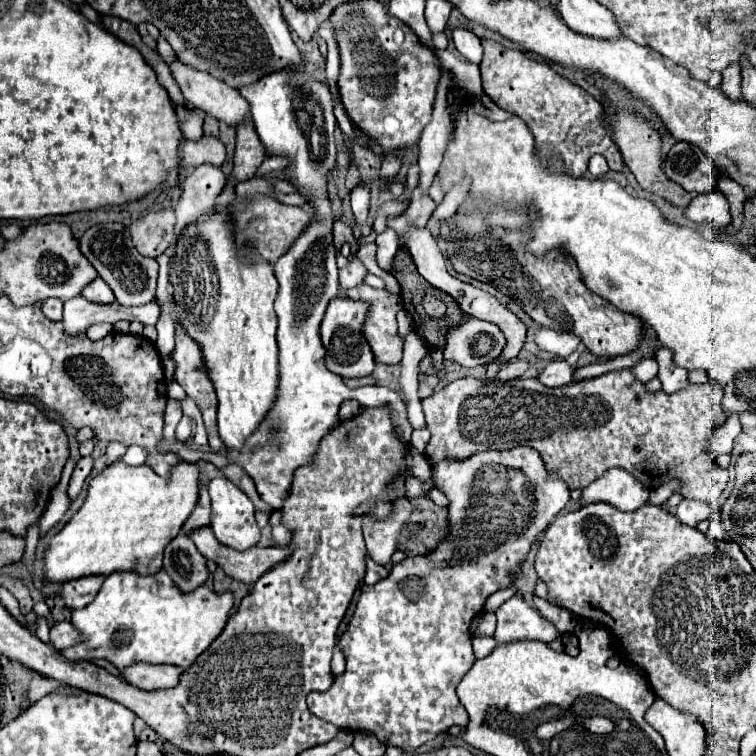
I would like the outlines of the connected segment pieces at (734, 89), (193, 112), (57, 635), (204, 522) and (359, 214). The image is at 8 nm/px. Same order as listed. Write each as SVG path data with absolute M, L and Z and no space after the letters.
M732 62L732 66L728 66L724 72L722 72L722 90L728 98L732 100L738 100L742 98L742 92L740 92L740 82L738 82L738 64Z
M178 106L176 116L186 140L198 140L202 136L202 122L204 122L202 110L196 110L196 108L184 110L184 106Z
M56 622L50 628L50 644L56 650L64 650L68 646L74 646L76 642L80 642L80 634L70 626L70 622Z
M200 484L200 496L198 496L196 508L192 510L192 514L184 522L182 532L188 534L192 528L200 528L200 526L208 526L208 524L210 524L210 496L206 492L206 486Z
M356 186L352 190L352 212L356 216L356 226L360 228L362 236L368 236L372 232L372 226L368 226L366 218L368 218L368 186Z

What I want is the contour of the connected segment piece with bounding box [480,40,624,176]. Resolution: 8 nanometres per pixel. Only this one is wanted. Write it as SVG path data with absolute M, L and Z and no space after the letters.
M482 40L482 48L484 68L480 68L480 74L486 96L502 110L520 116L528 124L540 154L558 152L574 176L588 170L588 160L594 154L602 154L608 160L610 170L622 170L622 154L610 136L610 128L604 124L604 108L598 100L552 70L548 62L534 56L530 58L520 50L506 48L494 40Z

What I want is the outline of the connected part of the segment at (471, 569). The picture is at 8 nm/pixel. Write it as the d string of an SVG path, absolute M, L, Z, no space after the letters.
M518 446L518 448L512 448L512 450L478 452L478 454L470 456L470 458L464 458L464 460L444 458L444 460L432 464L432 480L434 480L434 486L438 490L442 490L446 494L446 498L448 498L448 536L442 542L438 542L436 550L432 550L428 554L414 556L414 558L406 558L406 560L394 564L386 580L382 580L382 582L378 582L374 586L362 586L362 594L360 594L354 618L350 620L348 630L340 636L340 642L338 642L342 654L346 656L346 672L334 680L334 686L330 686L328 692L324 692L324 694L310 692L306 699L308 708L318 718L324 718L324 720L332 722L340 730L372 732L374 736L378 736L378 740L382 744L386 744L386 746L398 746L404 752L412 752L418 746L434 740L440 732L448 732L448 728L454 726L454 724L458 724L458 726L466 726L468 724L468 714L466 714L464 706L460 704L458 696L456 696L456 684L460 682L462 674L466 674L466 670L470 670L472 662L476 660L476 656L472 652L472 646L470 646L472 638L468 634L468 624L472 622L474 616L478 616L482 612L484 600L490 594L514 586L514 580L516 580L516 576L522 570L522 564L524 564L524 560L526 560L532 544L542 538L542 534L548 528L548 524L566 508L566 504L570 500L568 484L560 478L558 472L548 470L544 466L544 460L540 460L540 454L536 450L532 450L532 448L528 448L528 446Z

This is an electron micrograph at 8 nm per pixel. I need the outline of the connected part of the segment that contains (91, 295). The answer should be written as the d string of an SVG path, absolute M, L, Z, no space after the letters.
M96 278L94 282L90 282L84 288L82 296L86 300L90 300L90 302L96 302L96 304L108 304L108 302L114 302L116 300L116 298L112 298L112 290L108 290L108 284L102 282L100 278Z

